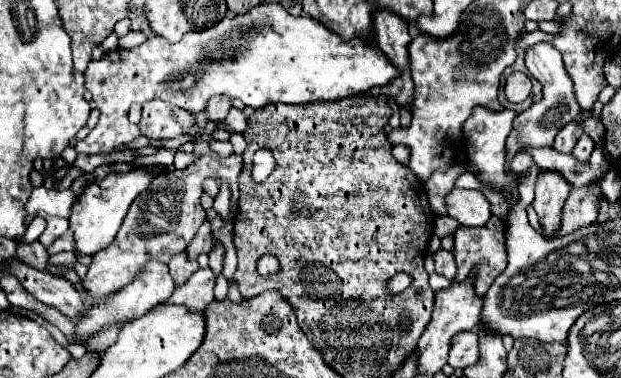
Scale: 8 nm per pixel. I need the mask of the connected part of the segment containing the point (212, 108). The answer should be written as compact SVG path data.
M215 96L215 98L211 98L211 100L207 102L207 108L205 108L207 118L213 120L213 122L223 122L223 120L227 118L231 106L233 106L233 104L231 104L231 98Z

